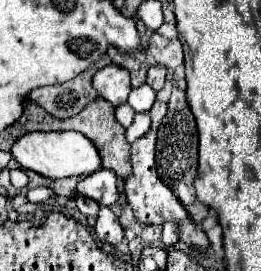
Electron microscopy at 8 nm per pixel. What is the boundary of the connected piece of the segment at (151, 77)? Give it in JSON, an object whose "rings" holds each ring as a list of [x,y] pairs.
{"rings":[[[154,65],[150,71],[148,71],[148,77],[146,77],[146,83],[154,89],[154,91],[160,91],[164,87],[164,81],[166,81],[166,73],[168,69],[164,65]]]}

